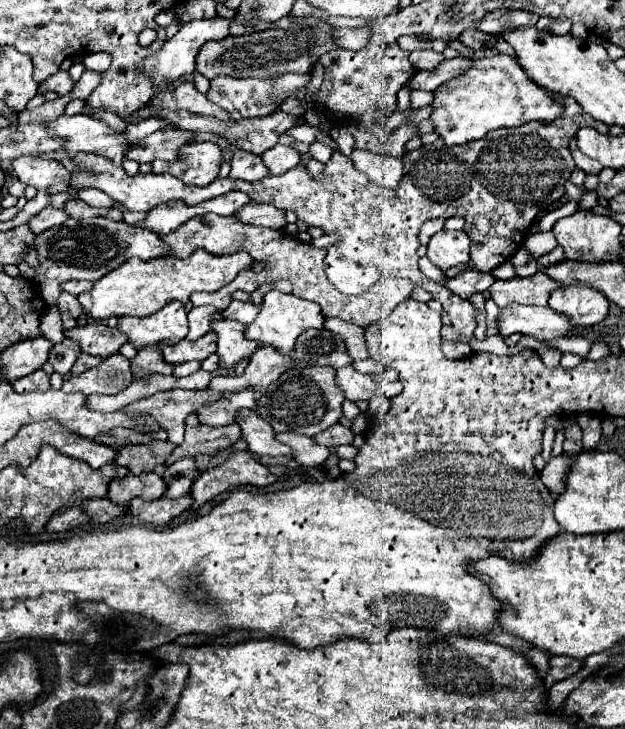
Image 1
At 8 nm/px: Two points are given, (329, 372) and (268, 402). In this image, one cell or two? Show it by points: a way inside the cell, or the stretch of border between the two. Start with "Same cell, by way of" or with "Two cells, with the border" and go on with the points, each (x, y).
Same cell, by way of (298, 383)

